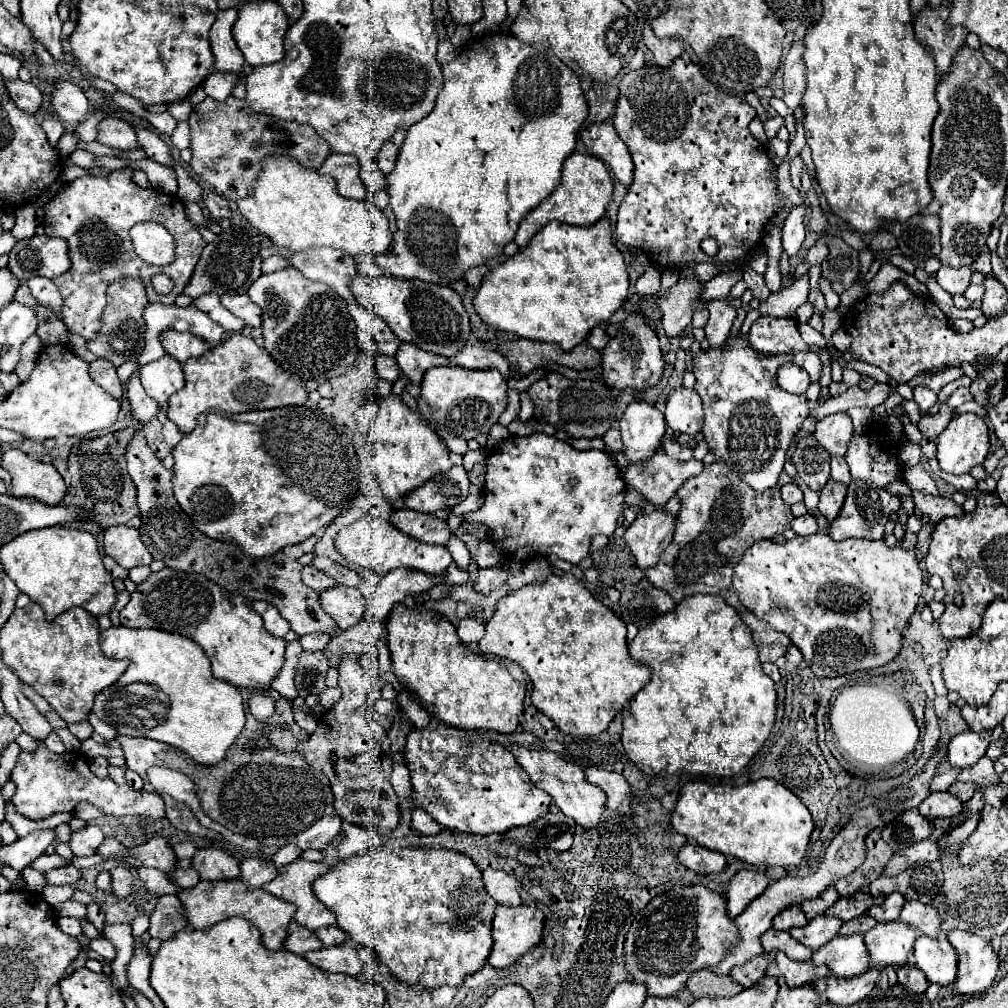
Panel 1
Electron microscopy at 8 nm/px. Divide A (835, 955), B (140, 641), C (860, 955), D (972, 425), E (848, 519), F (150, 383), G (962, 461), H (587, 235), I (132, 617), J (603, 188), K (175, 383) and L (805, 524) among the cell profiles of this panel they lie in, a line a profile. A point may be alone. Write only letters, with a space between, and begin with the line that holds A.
A C
B
D G
E
F K
H
I
J
L

